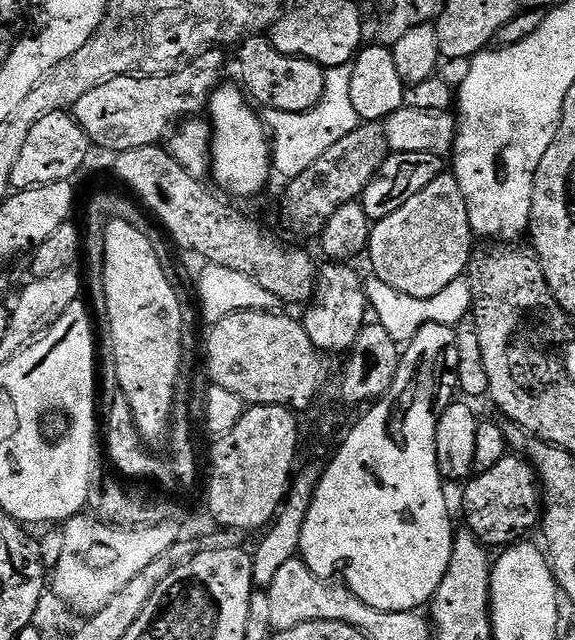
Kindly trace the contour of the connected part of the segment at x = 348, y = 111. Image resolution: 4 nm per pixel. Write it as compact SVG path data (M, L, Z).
M350 65L332 66L327 70L325 92L319 103L309 112L277 112L267 110L265 125L271 140L271 165L274 173L290 180L301 176L316 160L321 160L337 140L345 140L349 132L361 125L357 116L357 108L353 108L353 99L349 97L350 82L353 72Z

